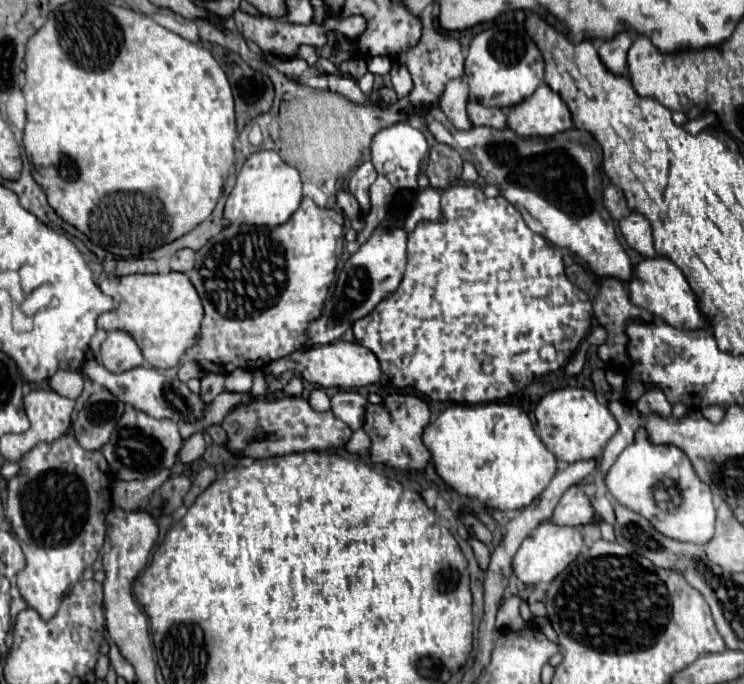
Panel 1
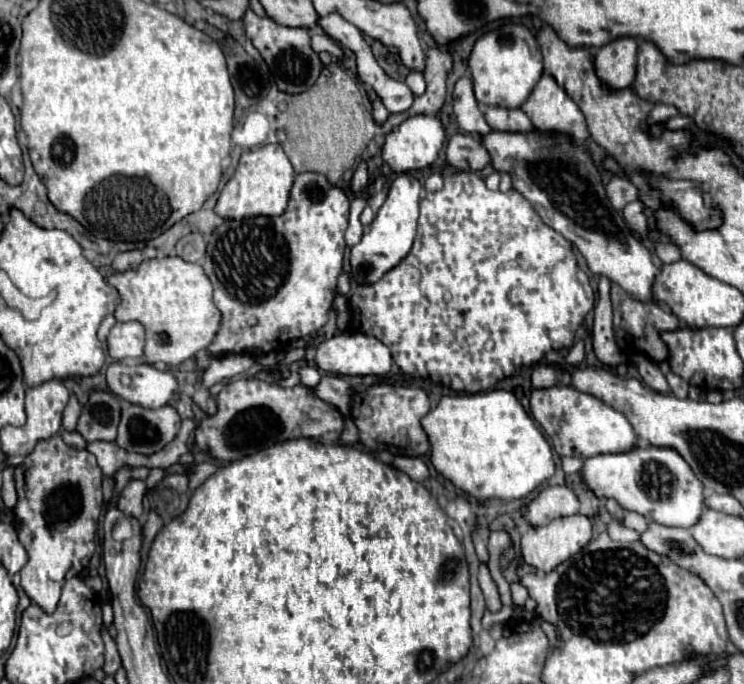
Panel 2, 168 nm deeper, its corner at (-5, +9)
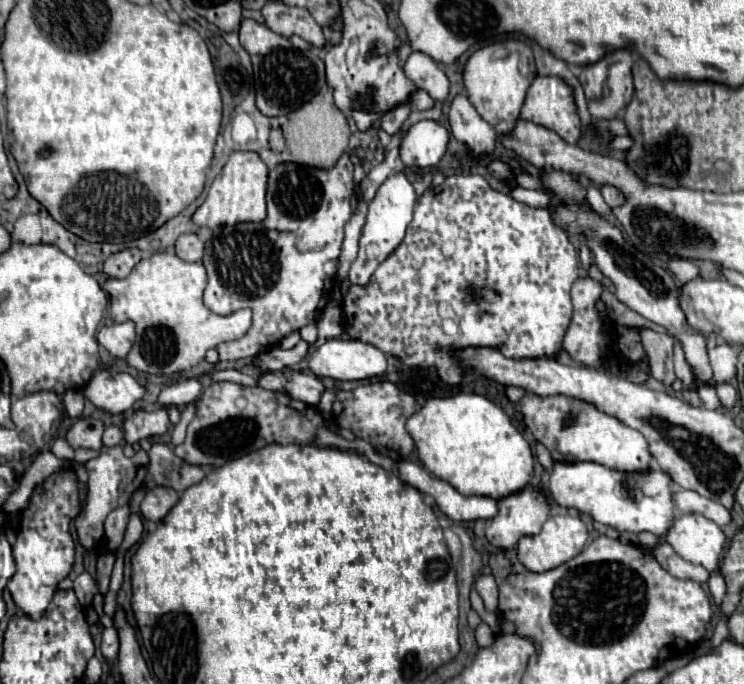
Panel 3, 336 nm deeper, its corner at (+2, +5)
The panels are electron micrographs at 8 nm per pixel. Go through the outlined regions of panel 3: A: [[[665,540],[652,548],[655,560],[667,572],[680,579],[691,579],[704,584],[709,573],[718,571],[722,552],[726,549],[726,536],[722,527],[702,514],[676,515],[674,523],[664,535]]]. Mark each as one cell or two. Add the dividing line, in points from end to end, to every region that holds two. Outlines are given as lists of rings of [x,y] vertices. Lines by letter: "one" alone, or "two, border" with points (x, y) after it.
A: two, border (664, 541), (680, 557), (694, 564), (699, 564), (707, 574)

